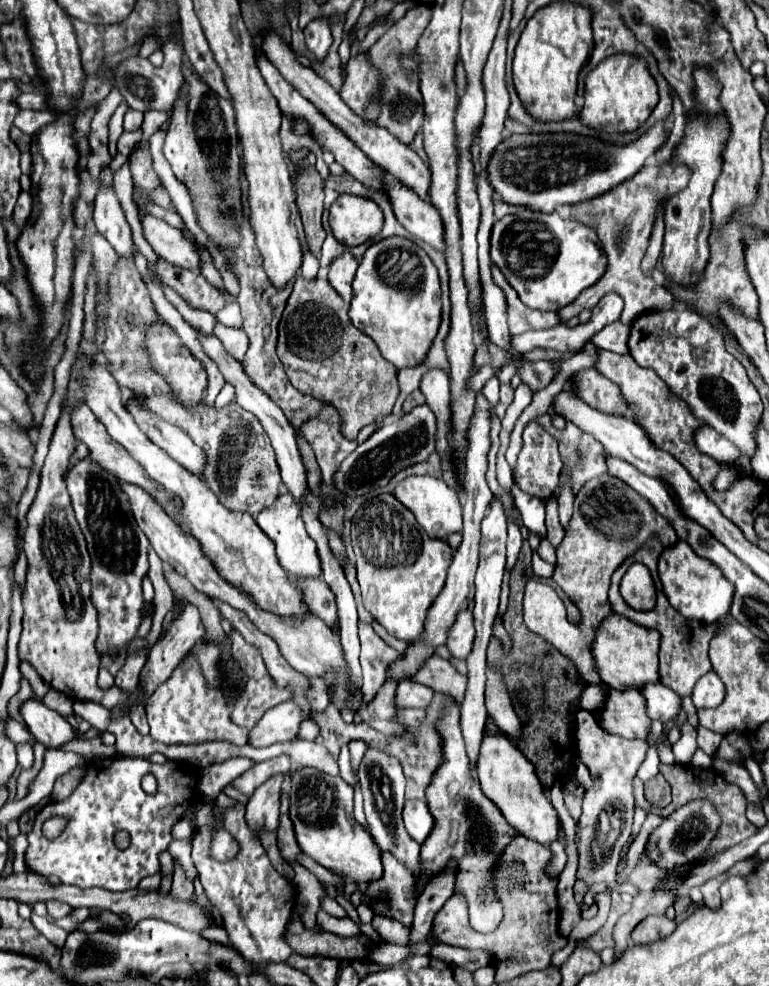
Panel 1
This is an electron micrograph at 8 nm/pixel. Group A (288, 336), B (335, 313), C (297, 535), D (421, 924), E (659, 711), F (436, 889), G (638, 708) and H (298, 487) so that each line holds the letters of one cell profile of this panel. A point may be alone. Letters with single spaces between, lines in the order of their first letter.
A B
C
D F
E
G
H

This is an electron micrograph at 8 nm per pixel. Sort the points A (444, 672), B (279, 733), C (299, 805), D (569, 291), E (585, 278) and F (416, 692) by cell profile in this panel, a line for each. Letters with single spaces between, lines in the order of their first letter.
A
B
C
D E
F

